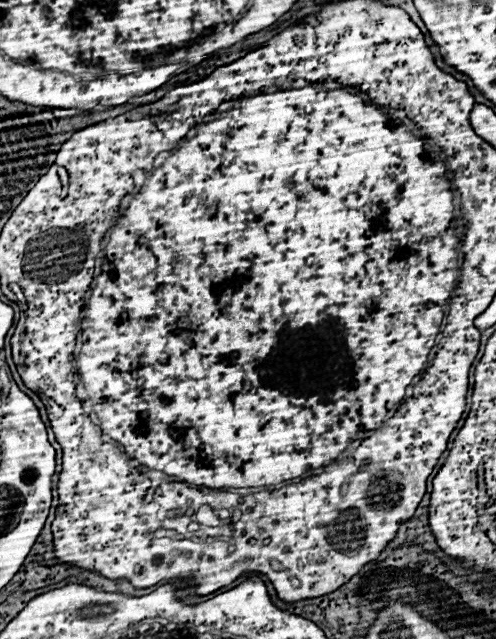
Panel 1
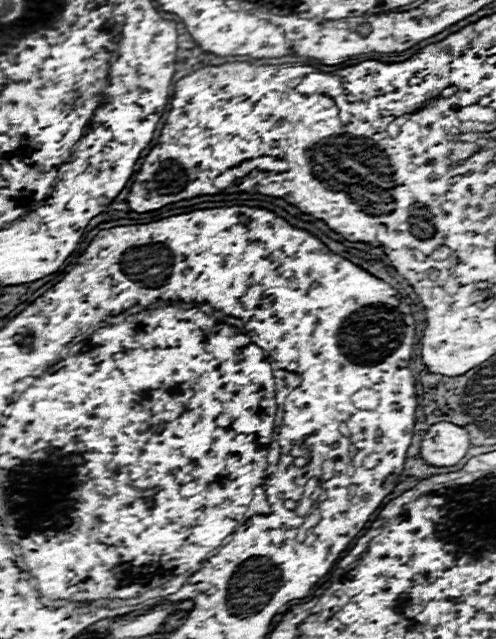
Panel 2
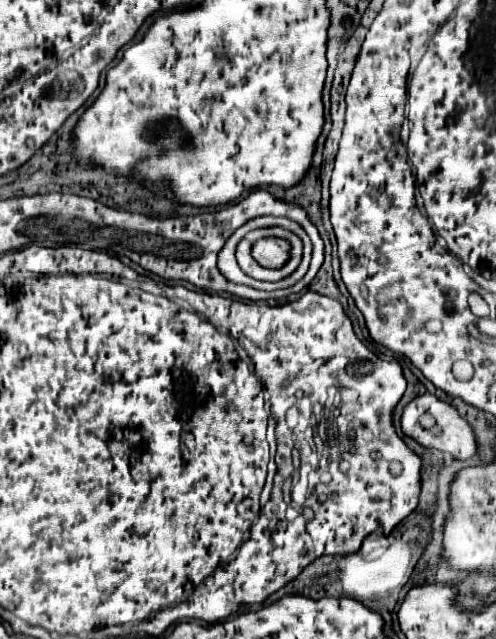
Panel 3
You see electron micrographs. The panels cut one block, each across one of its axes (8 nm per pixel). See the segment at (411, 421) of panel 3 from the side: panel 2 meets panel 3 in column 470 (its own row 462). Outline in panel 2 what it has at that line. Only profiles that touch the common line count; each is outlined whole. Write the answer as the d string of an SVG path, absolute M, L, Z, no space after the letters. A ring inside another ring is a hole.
M436 422L424 434L420 444L420 456L432 466L454 466L470 448L470 436L466 428L452 422Z

